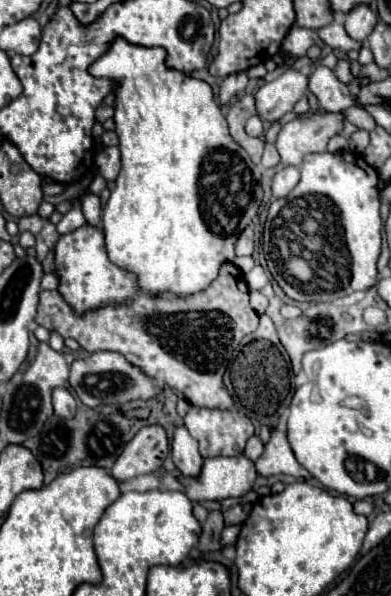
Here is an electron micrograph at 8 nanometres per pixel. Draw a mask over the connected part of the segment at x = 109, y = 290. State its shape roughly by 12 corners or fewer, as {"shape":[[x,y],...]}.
{"shape":[[100,227],[56,243],[58,291],[74,309],[134,297]]}

